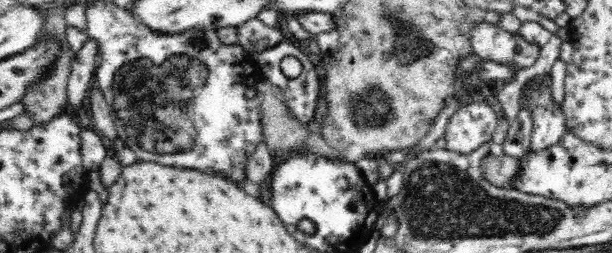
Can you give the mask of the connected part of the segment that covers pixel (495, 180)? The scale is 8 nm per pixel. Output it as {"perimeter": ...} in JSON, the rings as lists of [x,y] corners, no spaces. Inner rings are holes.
{"perimeter":[[[495,151],[481,159],[480,170],[482,170],[482,176],[490,184],[510,188],[512,179],[520,171],[520,162],[518,162],[518,158]]]}

